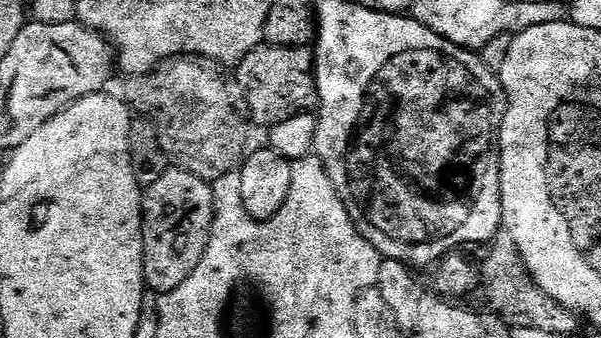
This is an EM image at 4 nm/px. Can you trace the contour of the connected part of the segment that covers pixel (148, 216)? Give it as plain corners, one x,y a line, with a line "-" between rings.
162,169
156,175
158,178
149,187
144,187
141,196
145,284
158,295
179,288
179,284
195,272
209,242
209,231
213,228
212,185
190,170
172,169

